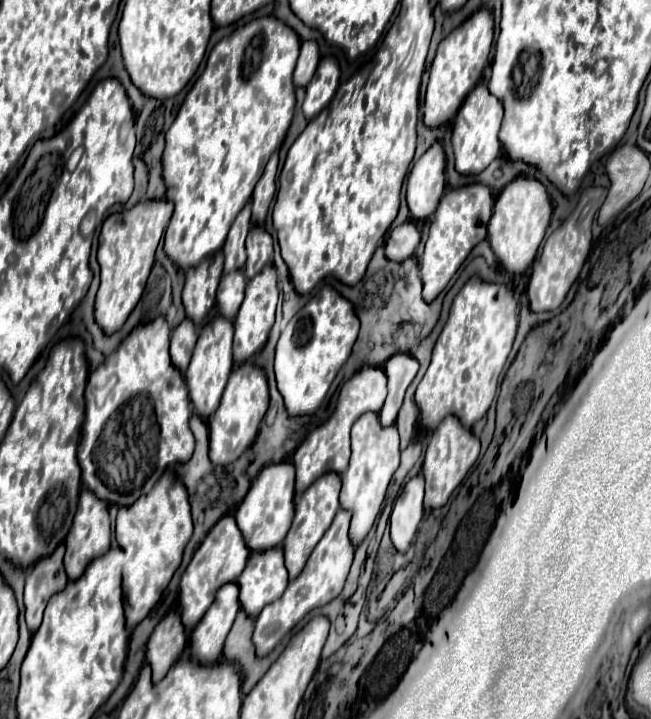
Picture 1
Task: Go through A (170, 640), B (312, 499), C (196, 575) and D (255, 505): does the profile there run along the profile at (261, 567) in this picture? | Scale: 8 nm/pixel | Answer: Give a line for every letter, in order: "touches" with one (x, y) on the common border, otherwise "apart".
A: apart
B: touches (284, 563)
C: touches (243, 568)
D: touches (265, 550)

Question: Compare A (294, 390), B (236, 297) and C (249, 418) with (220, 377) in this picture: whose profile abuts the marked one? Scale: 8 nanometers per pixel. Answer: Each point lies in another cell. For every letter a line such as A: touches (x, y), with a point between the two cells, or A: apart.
A: apart
B: touches (226, 318)
C: touches (222, 394)

